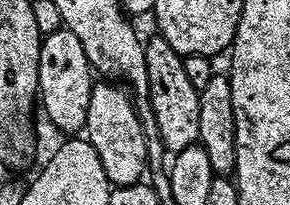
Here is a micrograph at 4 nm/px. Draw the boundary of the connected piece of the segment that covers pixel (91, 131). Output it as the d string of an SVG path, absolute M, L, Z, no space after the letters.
M114 81L95 82L88 101L84 138L90 142L92 149L96 149L96 157L100 157L100 165L104 165L104 173L114 187L137 183L148 171L146 134L135 100L125 86Z

